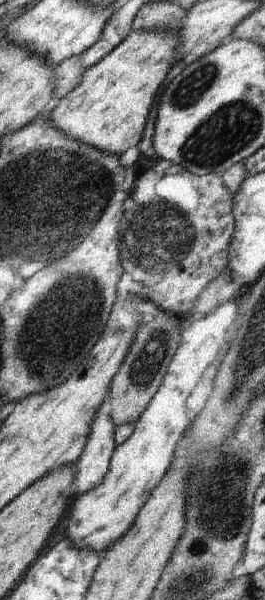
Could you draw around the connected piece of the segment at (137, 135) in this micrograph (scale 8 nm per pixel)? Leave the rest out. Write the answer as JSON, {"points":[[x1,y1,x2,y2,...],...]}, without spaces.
{"points":[[131,31,129,36,96,65,85,69,77,88,60,98,48,114,55,130,75,141,120,156,141,140,149,109,169,69,173,68,177,31]]}

